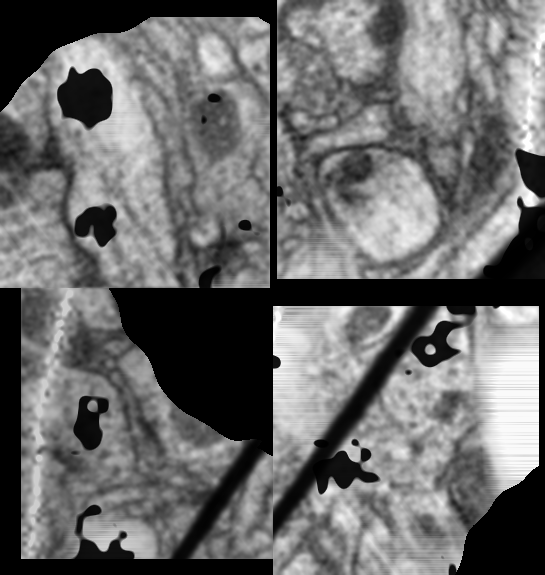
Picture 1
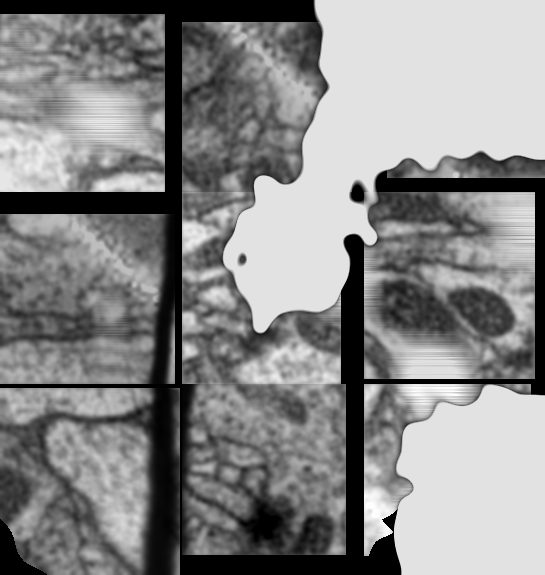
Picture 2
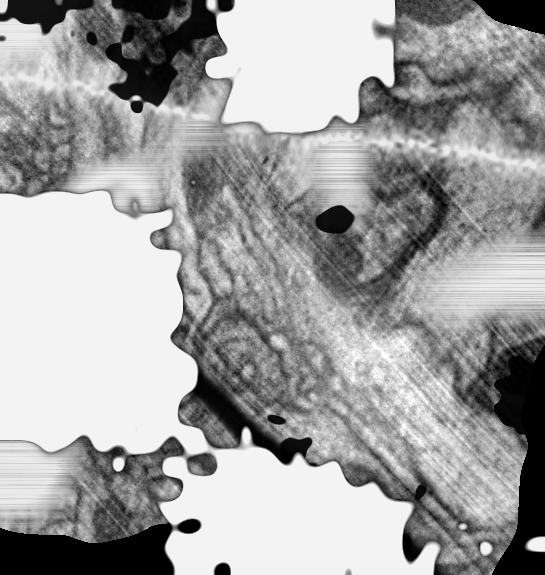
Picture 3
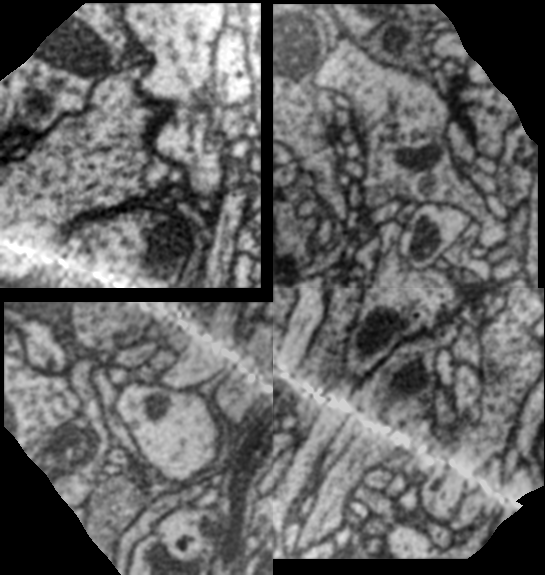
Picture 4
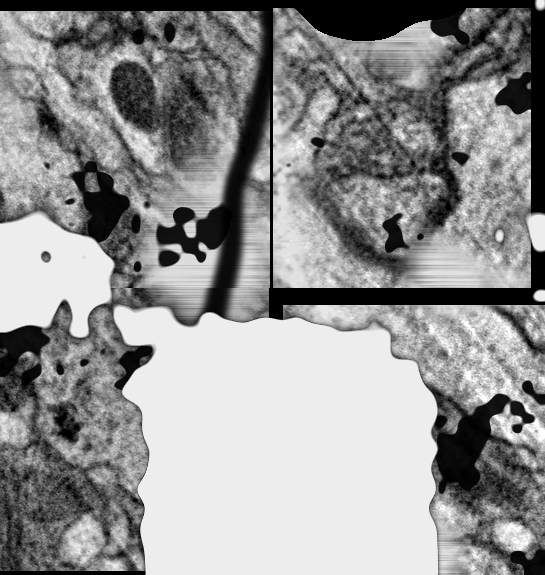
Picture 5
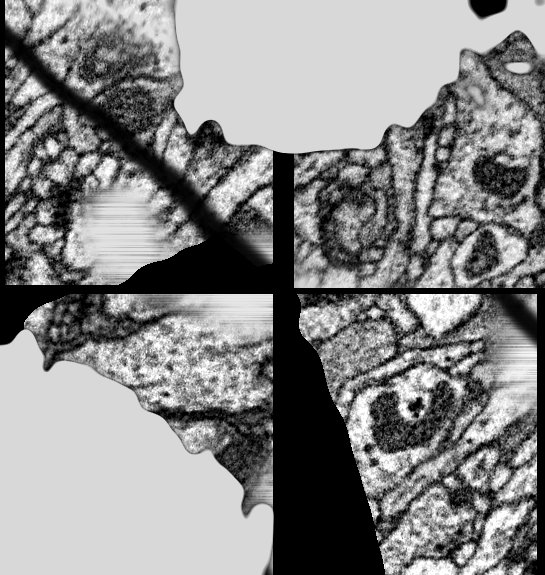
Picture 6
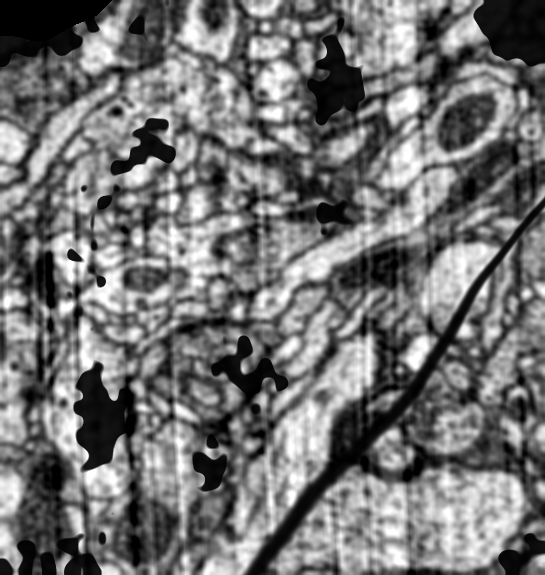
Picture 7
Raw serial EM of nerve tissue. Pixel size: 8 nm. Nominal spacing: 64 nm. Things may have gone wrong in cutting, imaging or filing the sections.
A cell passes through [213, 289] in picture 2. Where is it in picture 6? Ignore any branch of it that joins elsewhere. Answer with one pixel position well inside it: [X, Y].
[161, 200]

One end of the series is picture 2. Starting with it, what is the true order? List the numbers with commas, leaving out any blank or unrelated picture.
2, 5, 1, 7, 3, 4, 6

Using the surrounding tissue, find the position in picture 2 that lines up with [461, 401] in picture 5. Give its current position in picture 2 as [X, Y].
[63, 346]

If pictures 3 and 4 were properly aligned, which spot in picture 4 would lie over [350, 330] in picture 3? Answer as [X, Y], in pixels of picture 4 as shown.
[197, 183]

